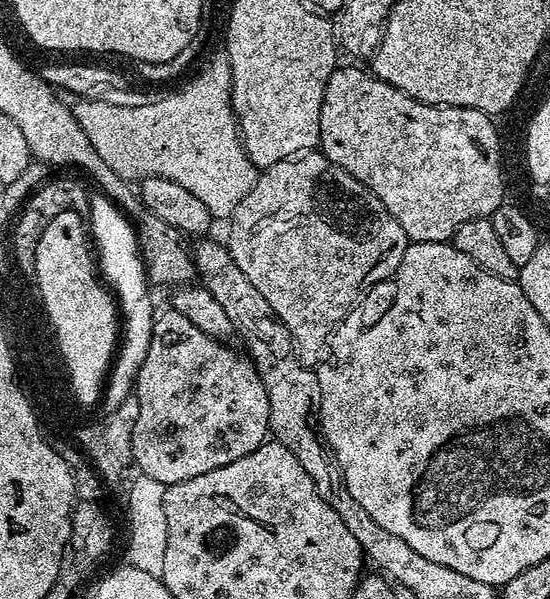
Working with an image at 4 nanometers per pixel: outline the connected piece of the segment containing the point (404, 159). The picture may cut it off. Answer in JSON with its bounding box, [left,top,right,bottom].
[318,65,506,242]

